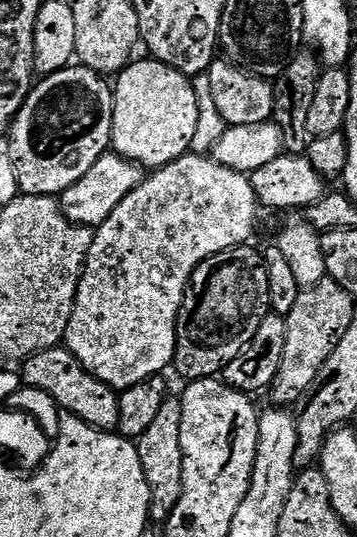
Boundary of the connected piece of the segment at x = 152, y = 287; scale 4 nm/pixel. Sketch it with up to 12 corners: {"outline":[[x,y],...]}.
{"outline":[[157,167],[94,230],[65,349],[119,392],[162,374],[251,179]]}

